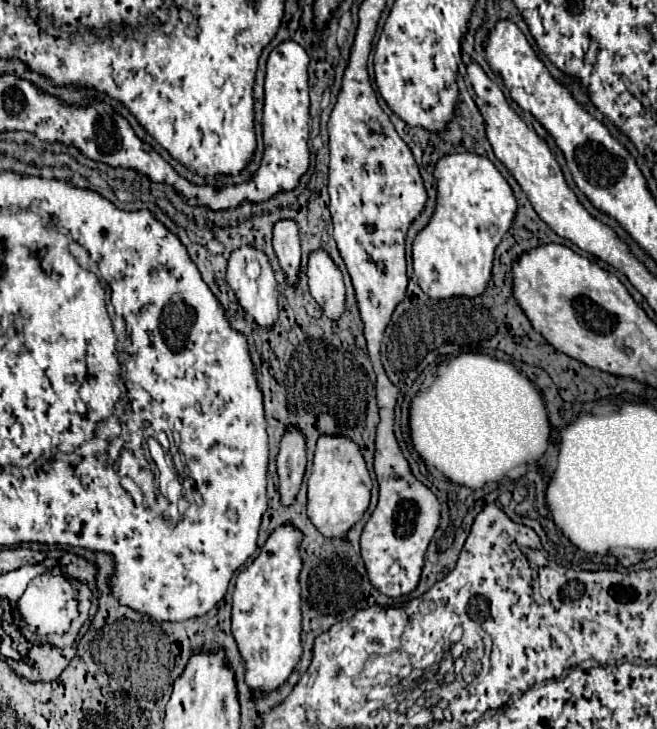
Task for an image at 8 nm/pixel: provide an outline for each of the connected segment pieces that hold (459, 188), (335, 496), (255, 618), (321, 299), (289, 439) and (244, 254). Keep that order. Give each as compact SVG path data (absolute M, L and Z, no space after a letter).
M473 152L447 154L439 158L433 176L437 180L437 204L429 218L429 224L413 240L415 276L421 290L437 300L449 296L479 296L487 288L487 282L491 278L493 252L501 242L503 234L509 230L517 210L511 186L487 158Z
M321 436L317 440L307 496L307 516L317 530L327 538L343 536L365 514L371 496L371 476L359 444L353 444L347 436Z
M281 524L277 526L271 536L267 538L265 546L261 548L261 554L253 560L251 566L247 566L239 576L233 592L233 636L239 644L245 668L247 668L247 684L251 690L273 690L281 686L289 674L293 672L295 664L301 656L301 586L299 586L299 574L303 568L303 560L299 554L299 546L303 540L303 532L295 526Z
M315 250L307 264L309 290L329 318L339 318L345 310L343 274L325 250Z
M289 428L289 432L285 432L285 436L281 438L277 474L281 502L291 504L299 492L305 474L305 436L301 436L297 428Z
M249 246L233 250L229 256L229 264L227 264L227 282L235 290L239 304L255 318L259 326L269 328L275 324L277 320L277 280L275 280L275 272L265 252L261 252L259 248L249 248Z

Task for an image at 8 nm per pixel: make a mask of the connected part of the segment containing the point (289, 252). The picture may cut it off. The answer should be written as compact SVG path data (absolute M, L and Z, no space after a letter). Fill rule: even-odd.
M285 218L285 220L275 222L273 248L287 276L287 282L293 284L297 280L299 262L301 262L301 236L299 236L299 226L295 220Z

